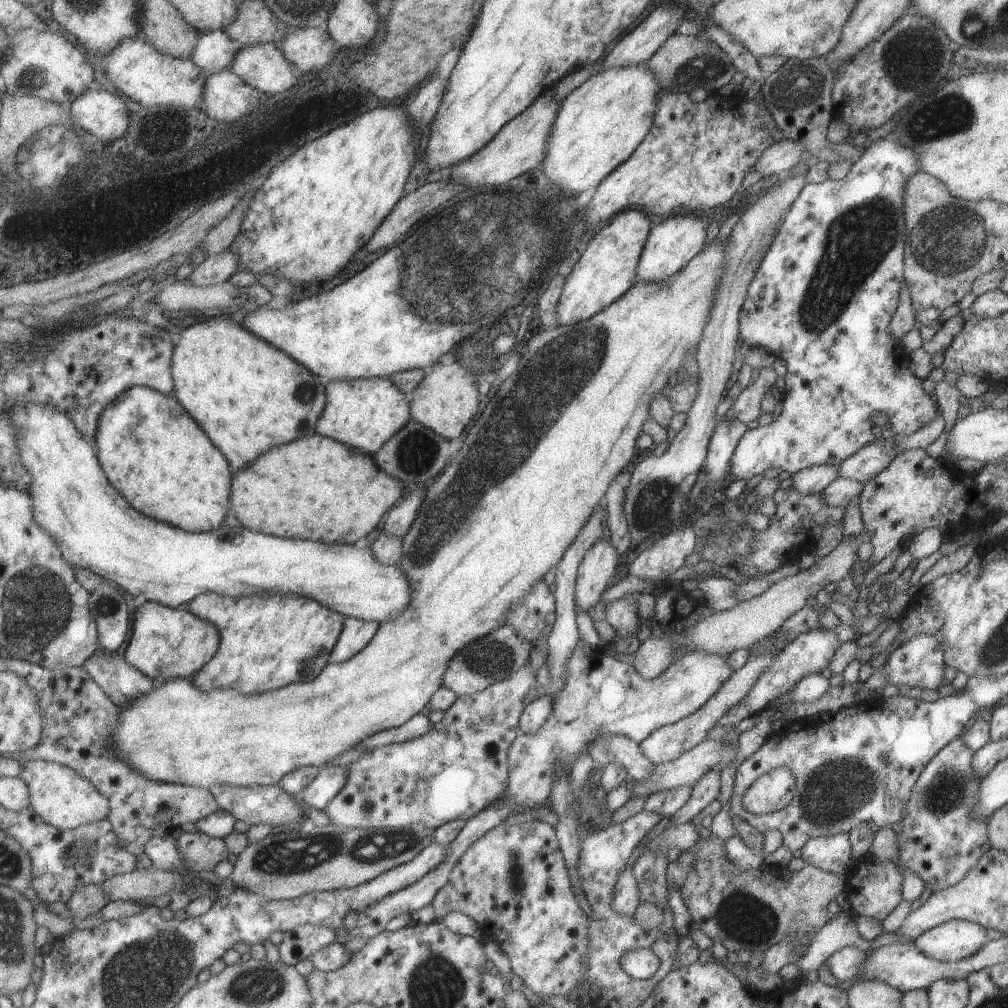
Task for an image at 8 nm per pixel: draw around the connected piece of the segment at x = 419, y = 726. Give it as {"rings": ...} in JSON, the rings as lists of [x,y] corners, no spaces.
{"rings":[[[417,714],[408,723],[399,728],[392,728],[386,731],[378,732],[376,735],[365,739],[358,746],[367,746],[374,749],[385,745],[395,743],[407,743],[410,740],[426,735],[433,728],[433,722],[425,714]]]}

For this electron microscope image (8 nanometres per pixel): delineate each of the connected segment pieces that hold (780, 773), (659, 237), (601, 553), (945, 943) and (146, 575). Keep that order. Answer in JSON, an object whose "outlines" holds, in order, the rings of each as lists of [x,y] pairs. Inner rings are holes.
{"outlines":[[[[785,766],[758,776],[742,794],[742,807],[754,815],[774,813],[789,805],[794,794],[794,776]]],[[[699,213],[669,215],[666,218],[657,219],[650,228],[636,266],[637,280],[659,282],[685,266],[703,248],[707,224],[709,222]]],[[[597,539],[595,544],[587,549],[576,570],[574,584],[574,605],[576,613],[593,608],[600,599],[601,593],[607,589],[607,580],[615,574],[617,553],[613,545]]],[[[951,919],[914,938],[913,944],[927,958],[946,963],[975,954],[986,942],[985,929],[973,921]]],[[[16,403],[16,406],[10,411],[10,417],[14,425],[20,428],[18,439],[20,440],[20,449],[22,450],[21,458],[22,463],[28,468],[29,478],[27,480],[31,485],[29,494],[33,497],[36,521],[60,544],[64,552],[64,557],[73,566],[91,569],[104,579],[113,581],[119,588],[132,594],[134,597],[143,594],[149,601],[155,601],[172,609],[176,609],[179,607],[187,607],[192,600],[208,592],[230,597],[248,597],[249,595],[259,594],[261,590],[279,590],[279,592],[291,592],[300,597],[316,600],[346,617],[377,621],[380,622],[380,624],[403,612],[412,601],[412,588],[408,576],[399,566],[386,565],[379,562],[370,548],[360,549],[355,545],[347,543],[329,544],[316,540],[301,540],[301,538],[277,538],[277,536],[267,536],[267,534],[261,534],[261,532],[253,532],[253,530],[249,530],[249,528],[241,528],[241,534],[239,534],[237,528],[229,528],[229,526],[226,525],[223,526],[223,528],[219,527],[215,529],[213,534],[211,534],[211,532],[209,532],[209,534],[189,534],[189,532],[185,532],[185,530],[181,530],[181,528],[175,528],[173,525],[169,526],[169,524],[165,524],[164,522],[157,522],[157,520],[151,520],[151,518],[147,518],[147,516],[141,516],[141,512],[137,512],[137,510],[111,486],[111,482],[107,480],[107,476],[105,476],[105,472],[103,472],[104,468],[101,466],[97,455],[96,445],[91,444],[91,442],[85,439],[70,417],[60,413],[53,407],[46,407],[45,405],[37,403],[28,403],[27,405]]]]}

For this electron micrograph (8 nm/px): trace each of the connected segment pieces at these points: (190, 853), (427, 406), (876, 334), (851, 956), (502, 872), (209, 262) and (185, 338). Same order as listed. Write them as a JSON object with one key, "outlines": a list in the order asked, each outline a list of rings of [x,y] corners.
{"outlines":[[[[203,831],[185,833],[177,839],[180,851],[183,853],[189,868],[196,875],[203,871],[211,870],[223,861],[227,861],[229,848],[225,846],[225,840],[219,837],[209,836]]],[[[456,362],[450,365],[437,363],[433,366],[423,382],[410,395],[414,418],[449,440],[457,438],[477,412],[475,375],[469,371],[469,368]]],[[[883,137],[875,143],[871,143],[861,153],[860,159],[851,165],[847,176],[841,180],[826,179],[821,183],[807,183],[790,204],[783,216],[783,220],[778,224],[775,236],[768,251],[762,256],[754,277],[749,281],[746,295],[741,305],[738,319],[738,340],[742,340],[750,347],[766,347],[776,358],[785,360],[786,375],[784,376],[784,390],[781,396],[782,411],[775,422],[770,422],[764,426],[758,426],[751,430],[746,430],[738,440],[733,454],[729,457],[727,483],[734,480],[743,479],[746,482],[752,476],[762,474],[767,468],[779,468],[786,470],[789,474],[795,474],[802,468],[822,465],[836,464],[848,456],[855,454],[862,446],[871,442],[874,437],[871,435],[873,424],[869,421],[871,412],[883,412],[887,417],[885,432],[894,434],[913,434],[915,430],[925,426],[927,422],[935,420],[939,416],[938,406],[931,394],[928,394],[921,385],[921,379],[917,378],[910,371],[910,359],[905,354],[900,342],[890,333],[889,323],[892,314],[898,305],[900,286],[904,282],[904,250],[905,246],[905,225],[904,225],[904,192],[905,183],[908,178],[920,170],[920,160],[917,153],[909,147],[902,145],[891,137]]],[[[843,947],[831,954],[824,965],[839,983],[850,981],[858,975],[862,964],[866,961],[866,952],[857,948]]],[[[535,819],[525,820],[525,822],[519,821],[517,824],[499,823],[496,827],[485,832],[484,835],[481,835],[473,844],[470,844],[469,848],[466,848],[461,858],[455,863],[447,886],[444,886],[440,890],[432,906],[435,908],[436,920],[443,920],[447,914],[451,914],[453,911],[460,912],[470,919],[473,919],[484,931],[484,934],[491,940],[495,940],[499,948],[507,955],[510,962],[511,973],[516,974],[523,980],[524,986],[527,986],[527,989],[531,989],[535,994],[539,994],[539,996],[555,996],[557,994],[566,996],[572,991],[573,987],[576,987],[580,983],[588,967],[585,962],[583,962],[583,958],[588,953],[588,942],[586,941],[589,926],[588,916],[583,913],[577,900],[573,897],[571,887],[572,884],[567,874],[567,867],[565,866],[565,861],[563,860],[558,845],[554,826],[545,822],[536,821]]],[[[227,248],[215,256],[207,258],[189,276],[189,284],[198,287],[208,287],[224,283],[236,272],[238,256]]],[[[229,313],[225,320],[212,318],[183,330],[176,339],[172,367],[176,378],[175,396],[221,448],[221,452],[225,452],[235,472],[249,466],[251,460],[257,460],[275,446],[318,432],[317,422],[328,406],[327,381],[280,348],[243,328],[230,318]]]]}

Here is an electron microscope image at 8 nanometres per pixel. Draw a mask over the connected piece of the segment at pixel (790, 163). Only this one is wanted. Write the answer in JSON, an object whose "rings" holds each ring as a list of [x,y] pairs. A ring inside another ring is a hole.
{"rings":[[[783,138],[766,148],[750,170],[759,172],[761,176],[787,174],[805,156],[801,141]]]}

